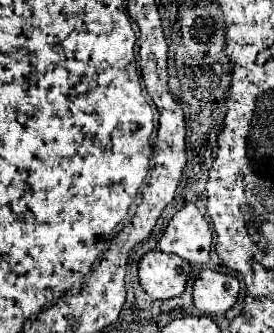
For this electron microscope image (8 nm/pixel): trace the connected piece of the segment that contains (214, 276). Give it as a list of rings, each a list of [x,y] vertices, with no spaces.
[[[202,269],[192,287],[194,305],[206,315],[226,313],[236,303],[238,289],[240,283],[236,277],[214,269]]]

